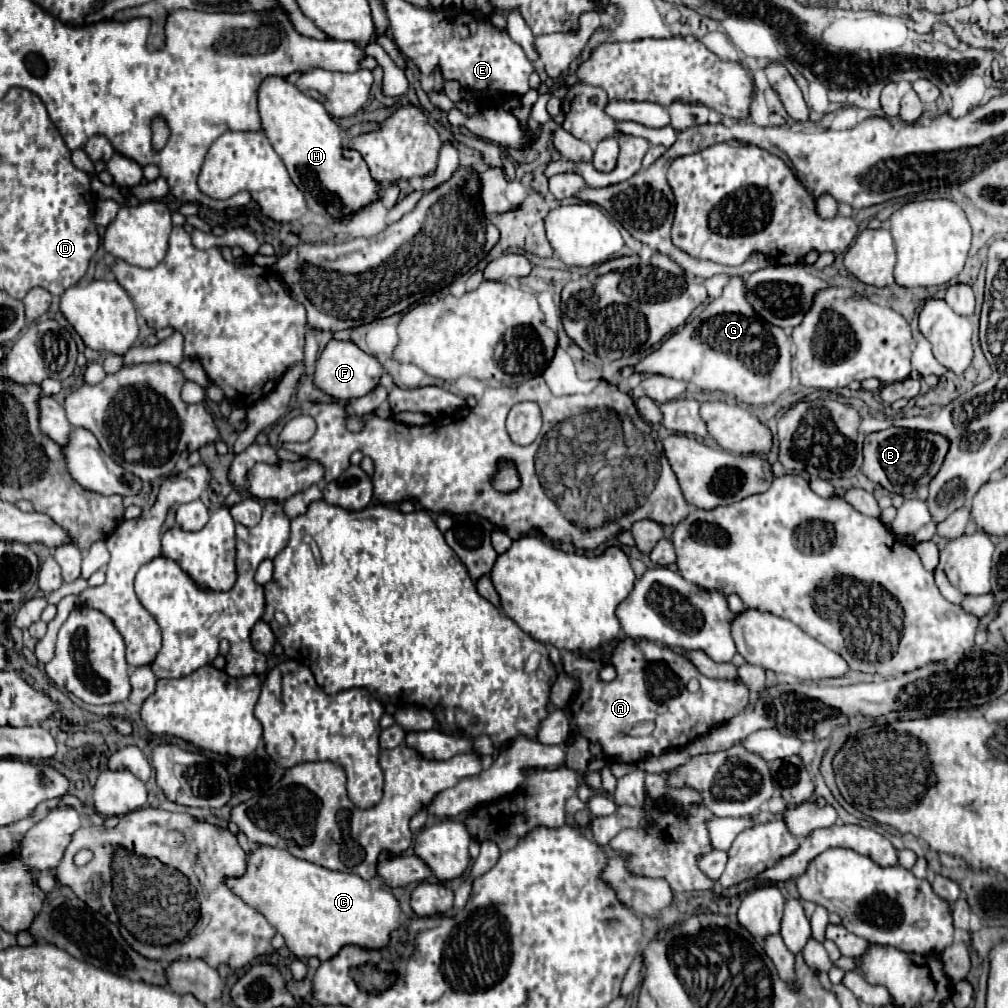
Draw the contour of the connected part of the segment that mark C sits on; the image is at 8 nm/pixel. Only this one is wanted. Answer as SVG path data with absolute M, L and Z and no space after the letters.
M256 847L252 855L248 855L248 871L244 877L228 881L228 887L242 897L250 907L260 911L268 923L286 939L288 949L300 957L318 957L320 961L328 961L340 953L344 945L358 945L362 949L384 949L390 943L390 933L400 929L402 925L402 909L398 899L382 887L374 887L370 881L356 877L354 873L342 873L324 869L316 863L302 861L292 857L286 849L276 847Z

